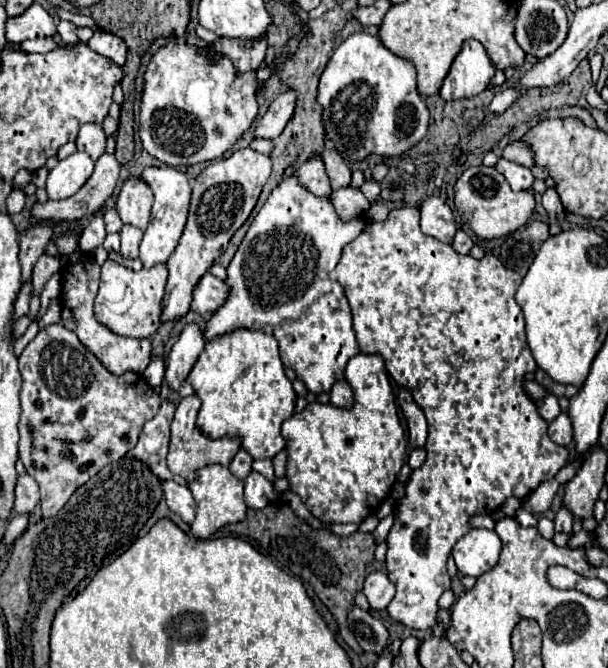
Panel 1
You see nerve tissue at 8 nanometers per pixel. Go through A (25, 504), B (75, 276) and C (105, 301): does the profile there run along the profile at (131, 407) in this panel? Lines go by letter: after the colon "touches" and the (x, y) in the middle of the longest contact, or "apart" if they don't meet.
A: touches (37, 484)
B: touches (95, 355)
C: apart

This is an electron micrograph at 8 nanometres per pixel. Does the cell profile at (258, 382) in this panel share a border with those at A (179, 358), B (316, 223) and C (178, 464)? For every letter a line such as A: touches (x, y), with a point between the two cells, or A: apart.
A: touches (196, 361)
B: touches (260, 331)
C: touches (207, 435)

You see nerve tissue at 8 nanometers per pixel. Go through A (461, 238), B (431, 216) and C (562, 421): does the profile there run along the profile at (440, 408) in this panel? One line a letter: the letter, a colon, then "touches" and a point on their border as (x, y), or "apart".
A: touches (458, 251)
B: touches (429, 235)
C: touches (554, 441)

